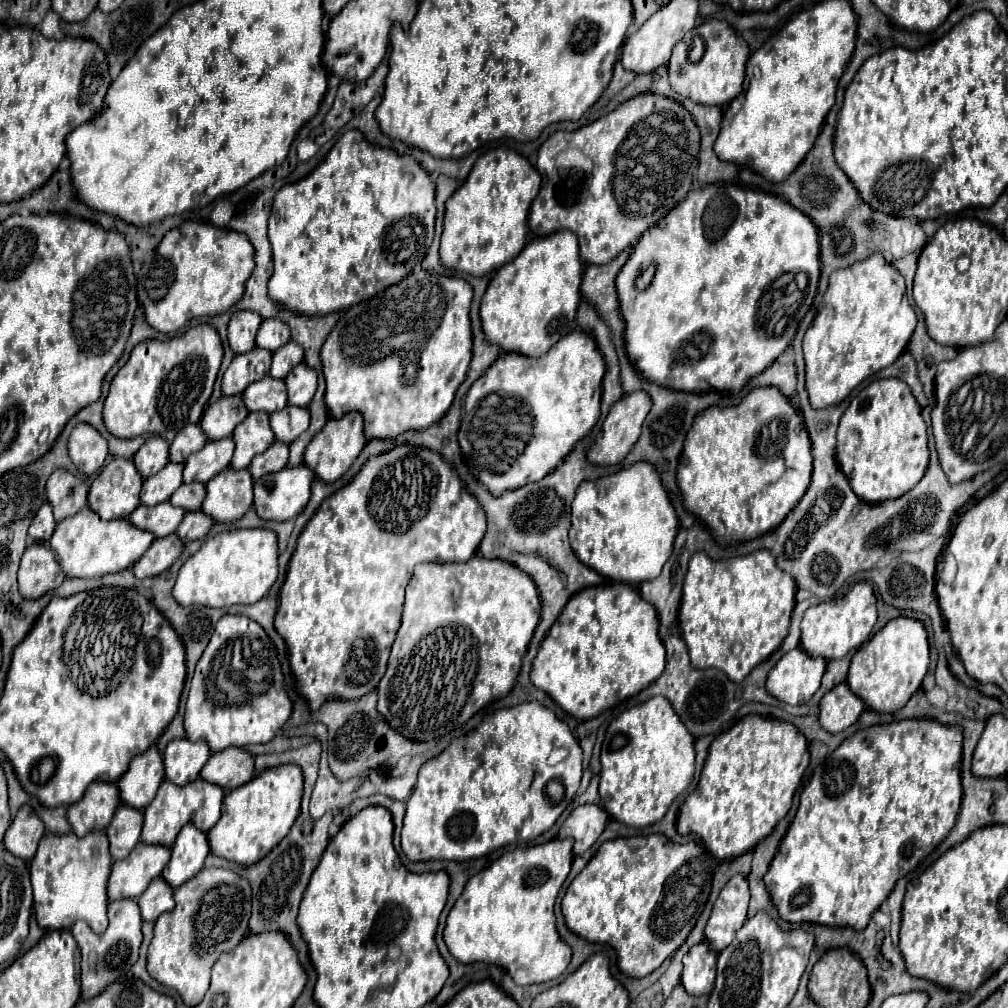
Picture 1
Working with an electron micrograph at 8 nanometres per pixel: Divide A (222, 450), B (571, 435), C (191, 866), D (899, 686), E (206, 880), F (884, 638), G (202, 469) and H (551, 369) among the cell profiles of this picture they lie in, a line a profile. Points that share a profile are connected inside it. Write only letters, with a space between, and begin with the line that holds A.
A G
B H
C
D F
E

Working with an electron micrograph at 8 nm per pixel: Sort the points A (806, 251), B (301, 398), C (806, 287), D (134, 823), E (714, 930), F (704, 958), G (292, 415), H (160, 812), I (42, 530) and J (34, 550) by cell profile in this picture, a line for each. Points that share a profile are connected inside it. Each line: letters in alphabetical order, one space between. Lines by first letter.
A C
B
D
E
F
G
H
I
J

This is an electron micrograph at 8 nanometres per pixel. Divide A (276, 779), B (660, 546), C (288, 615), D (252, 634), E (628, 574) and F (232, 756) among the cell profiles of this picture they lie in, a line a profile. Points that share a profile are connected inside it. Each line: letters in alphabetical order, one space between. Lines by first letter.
A
B E
C
D
F

